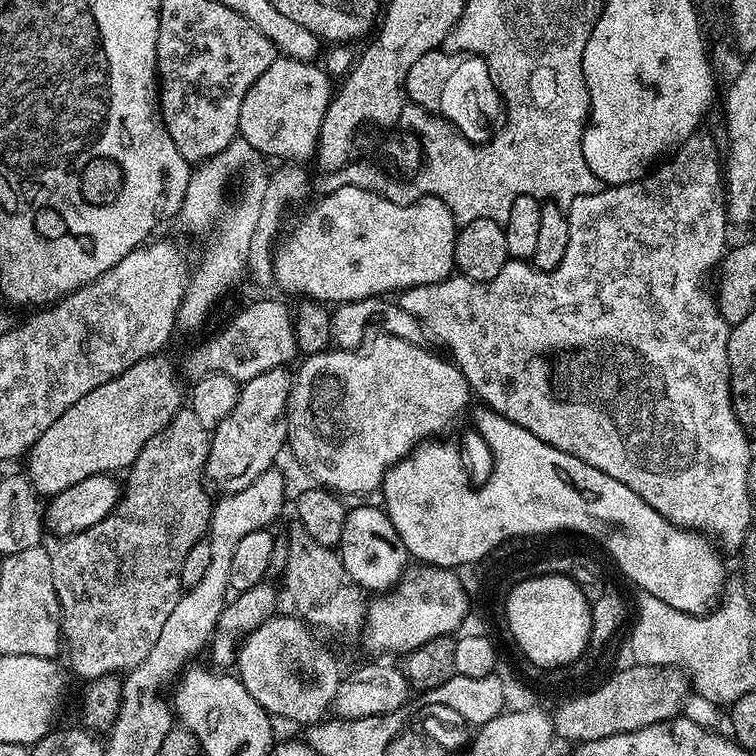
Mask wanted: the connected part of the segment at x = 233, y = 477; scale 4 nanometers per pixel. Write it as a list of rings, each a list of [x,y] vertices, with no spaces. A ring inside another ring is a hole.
[[[287,367],[266,370],[258,378],[243,381],[240,397],[228,418],[214,429],[208,445],[204,474],[209,485],[249,484],[258,474],[275,465],[275,455],[286,448],[288,439],[288,395],[293,373]]]

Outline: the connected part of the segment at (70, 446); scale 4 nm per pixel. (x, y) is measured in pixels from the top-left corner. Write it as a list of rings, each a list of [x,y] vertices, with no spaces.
[[[164,355],[148,356],[134,362],[134,366],[130,366],[130,370],[126,370],[118,378],[98,386],[98,390],[90,390],[86,398],[78,398],[78,402],[74,402],[74,406],[70,406],[70,410],[66,410],[66,414],[62,414],[62,418],[58,418],[58,422],[50,426],[50,430],[36,439],[34,446],[26,453],[26,475],[39,495],[53,496],[70,486],[78,486],[82,478],[107,476],[119,473],[119,468],[131,468],[138,454],[142,454],[142,446],[146,446],[146,442],[150,442],[150,438],[154,438],[158,430],[172,421],[174,414],[180,411],[186,400],[185,389],[184,392],[180,389],[181,377],[177,365],[175,368],[171,358]]]

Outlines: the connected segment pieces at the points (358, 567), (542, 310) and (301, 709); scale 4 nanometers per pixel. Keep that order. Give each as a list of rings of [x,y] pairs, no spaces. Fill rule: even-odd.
[[[351,507],[342,528],[342,538],[338,545],[338,554],[347,573],[354,578],[357,585],[374,594],[382,594],[400,580],[408,566],[408,555],[405,544],[398,537],[394,524],[381,507]]]
[[[700,135],[689,136],[675,149],[674,155],[668,158],[673,160],[665,159],[659,167],[649,171],[643,180],[635,180],[632,184],[604,186],[594,194],[574,198],[566,208],[570,242],[566,242],[566,254],[562,254],[562,262],[558,262],[554,270],[543,272],[533,268],[527,261],[519,261],[513,265],[513,276],[510,272],[502,271],[498,278],[485,284],[456,274],[437,284],[403,289],[399,293],[398,303],[402,310],[414,314],[420,320],[425,333],[431,339],[433,336],[438,343],[444,344],[443,351],[468,380],[469,389],[475,395],[477,392],[492,411],[502,414],[518,426],[528,428],[534,438],[542,438],[542,442],[566,454],[574,454],[574,458],[582,458],[582,462],[594,466],[594,470],[602,470],[602,474],[618,478],[622,486],[630,486],[630,490],[634,490],[634,494],[638,494],[642,502],[654,506],[654,510],[658,510],[658,514],[662,514],[662,518],[670,523],[711,538],[721,549],[740,550],[744,547],[744,541],[749,539],[751,532],[748,531],[752,528],[754,496],[749,491],[748,475],[754,451],[748,445],[748,433],[738,422],[736,411],[732,409],[732,389],[728,387],[730,324],[717,297],[713,293],[711,296],[704,289],[703,276],[723,261],[724,253],[729,247],[730,225],[725,197],[722,195],[722,160],[712,152],[711,138]]]
[[[274,615],[240,641],[234,665],[238,679],[246,686],[246,690],[250,690],[254,702],[258,702],[273,717],[285,716],[288,720],[297,720],[301,726],[317,724],[329,715],[332,699],[338,694],[342,679],[342,671],[340,672],[340,664],[336,661],[335,654],[326,645],[319,644],[312,635],[313,629],[299,616]]]

